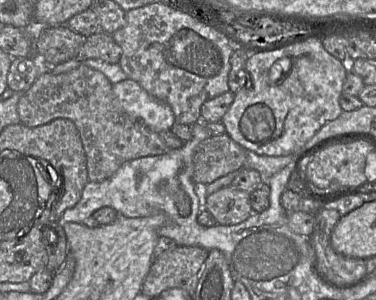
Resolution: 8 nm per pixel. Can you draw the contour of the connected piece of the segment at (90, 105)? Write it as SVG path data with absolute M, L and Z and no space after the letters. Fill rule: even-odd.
M83 63L67 73L43 73L21 94L17 106L20 122L28 127L38 127L58 118L71 120L82 141L88 179L93 182L101 182L111 177L130 160L168 153L171 149L158 133L117 110L112 86L103 73Z

